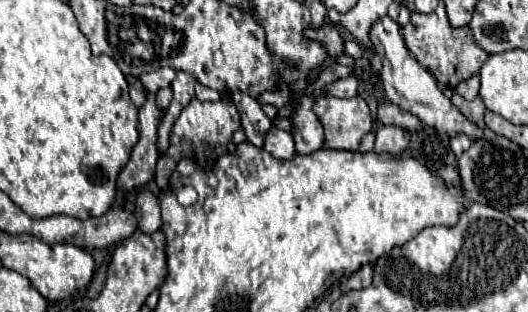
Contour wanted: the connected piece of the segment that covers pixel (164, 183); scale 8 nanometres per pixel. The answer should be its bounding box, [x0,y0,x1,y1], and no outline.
[155,98,241,192]

